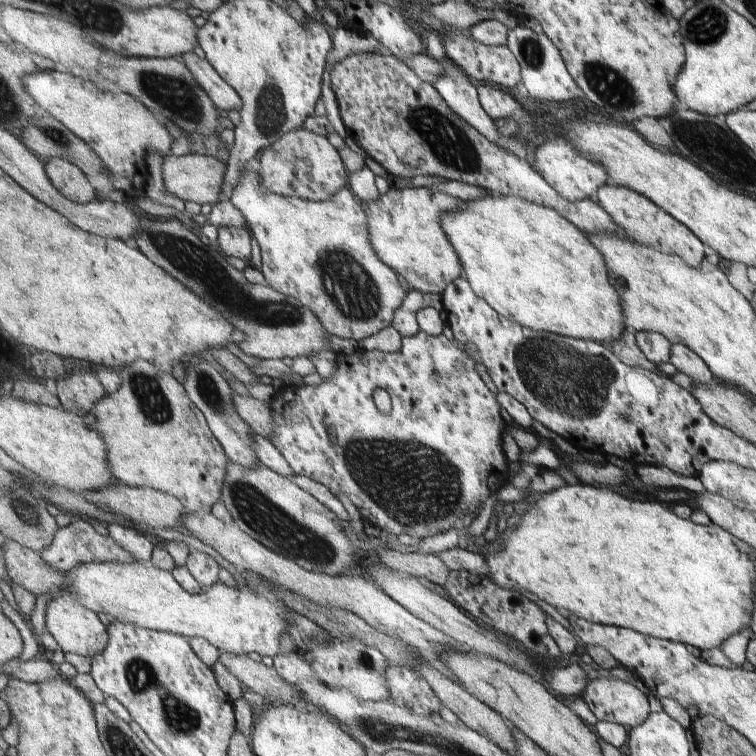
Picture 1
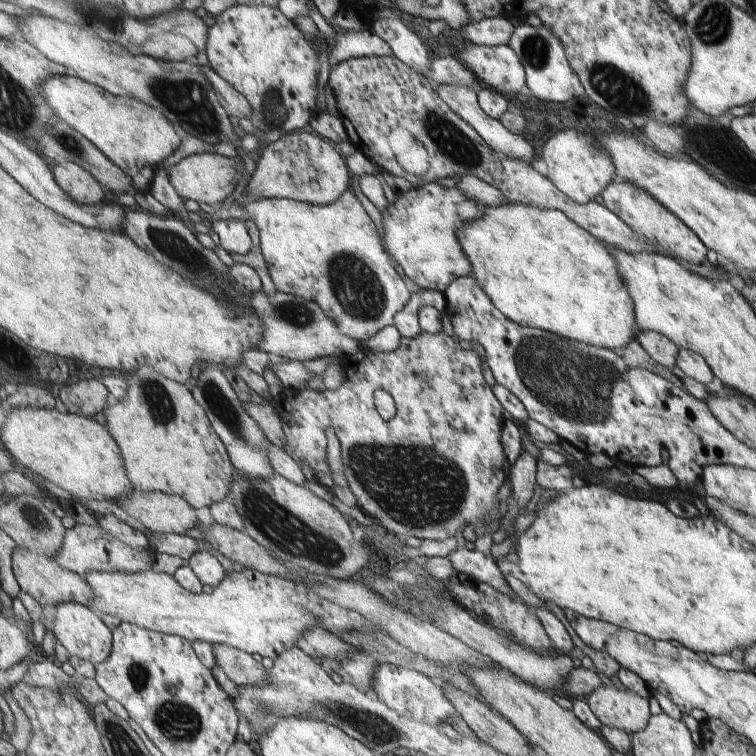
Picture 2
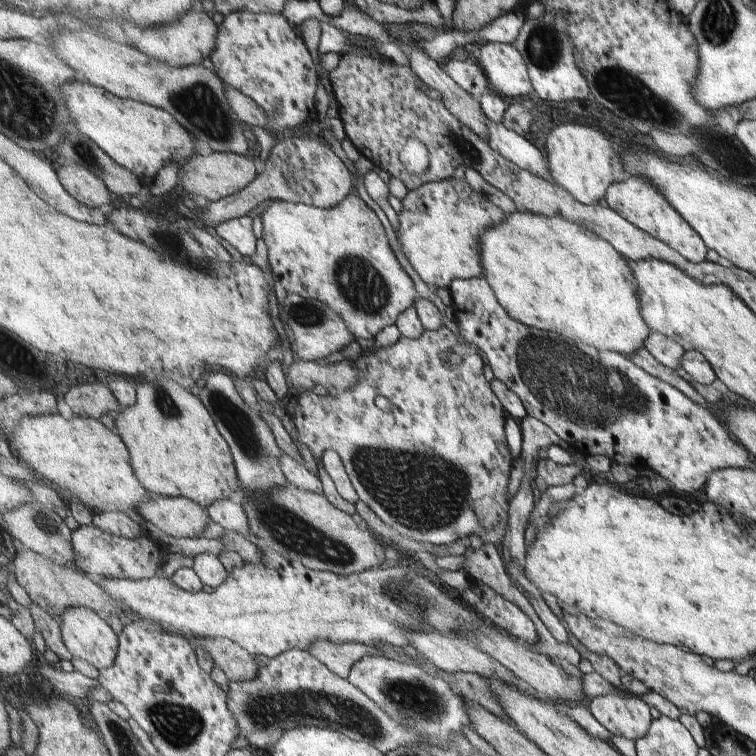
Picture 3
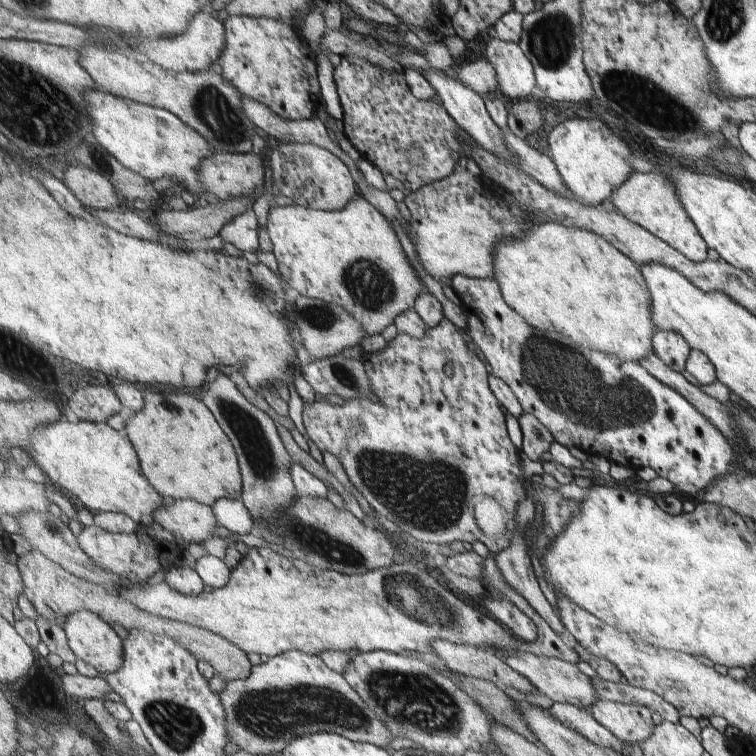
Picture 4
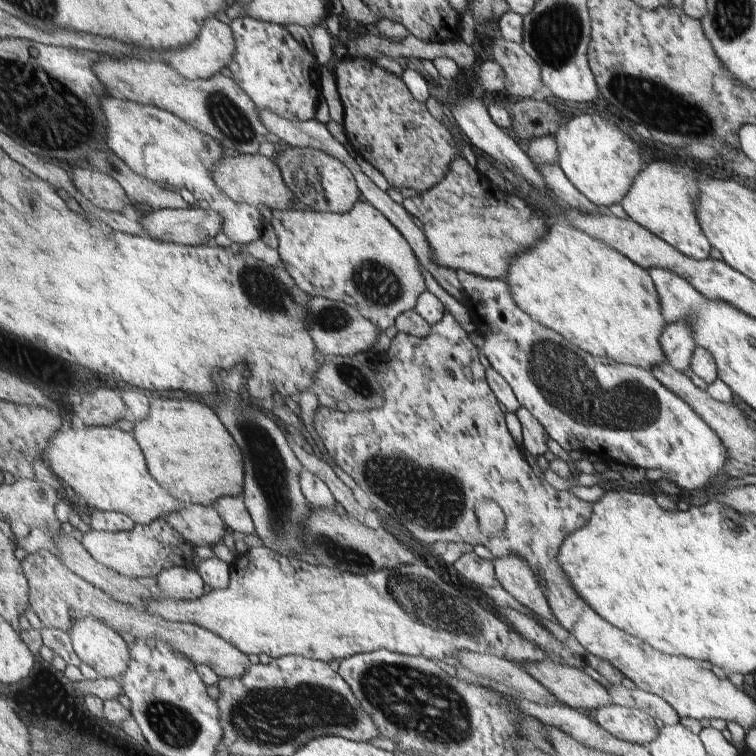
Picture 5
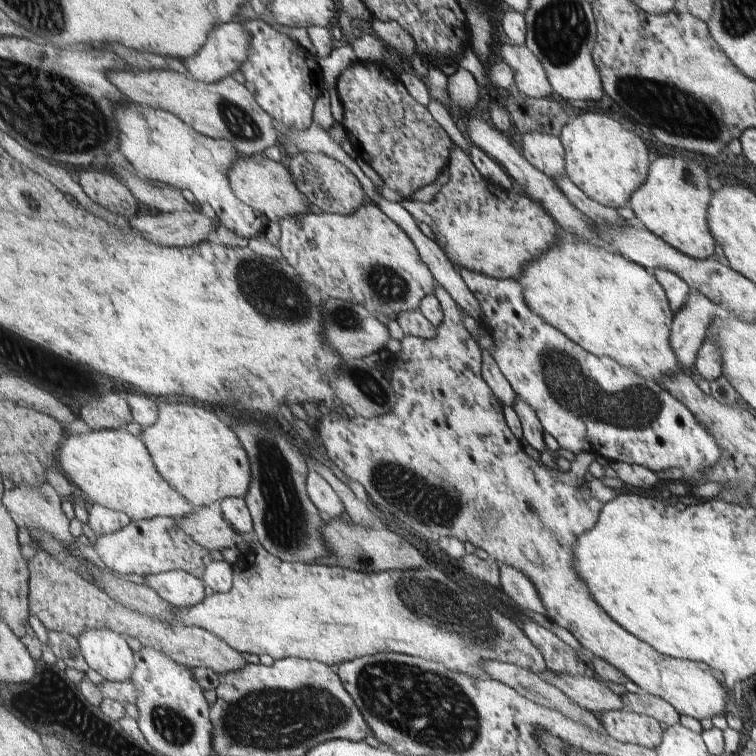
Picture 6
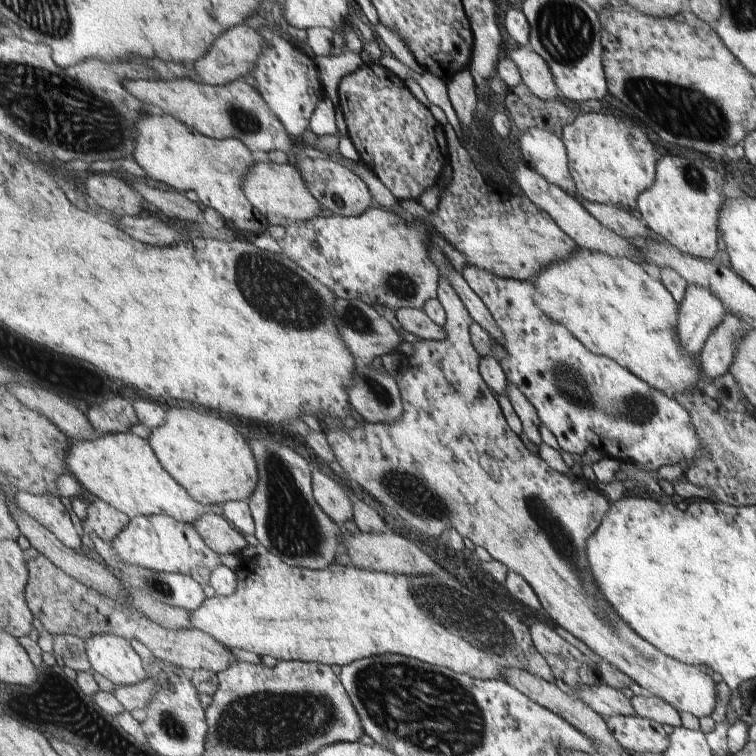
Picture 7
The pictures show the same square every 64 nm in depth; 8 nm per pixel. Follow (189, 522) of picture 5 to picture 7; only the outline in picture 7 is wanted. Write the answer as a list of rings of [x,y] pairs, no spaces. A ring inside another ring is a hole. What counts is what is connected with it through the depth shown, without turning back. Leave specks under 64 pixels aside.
[[[209,513],[193,526],[201,533],[204,541],[219,554],[238,555],[249,546],[245,535],[239,532],[223,515]]]

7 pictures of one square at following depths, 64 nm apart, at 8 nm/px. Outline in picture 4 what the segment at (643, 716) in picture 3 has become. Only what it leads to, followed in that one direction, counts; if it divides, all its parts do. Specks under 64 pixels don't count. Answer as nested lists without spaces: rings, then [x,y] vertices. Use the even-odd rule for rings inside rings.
[[[601,698],[589,711],[605,728],[626,743],[644,743],[653,736],[656,727],[652,710],[641,705],[628,705]]]

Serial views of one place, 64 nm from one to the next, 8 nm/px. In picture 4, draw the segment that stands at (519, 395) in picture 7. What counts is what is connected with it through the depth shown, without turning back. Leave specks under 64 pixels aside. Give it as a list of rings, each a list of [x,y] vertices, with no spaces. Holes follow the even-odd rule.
[[[524,412],[519,420],[524,432],[522,452],[533,461],[541,461],[541,456],[556,441],[555,437],[543,422],[531,413]]]

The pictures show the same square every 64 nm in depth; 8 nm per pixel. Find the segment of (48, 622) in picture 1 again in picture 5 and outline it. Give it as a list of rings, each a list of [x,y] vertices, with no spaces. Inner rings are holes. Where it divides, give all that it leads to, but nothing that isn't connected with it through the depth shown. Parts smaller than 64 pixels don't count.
[[[81,619],[69,631],[77,654],[101,677],[121,678],[132,656],[127,642],[114,628],[100,620]]]

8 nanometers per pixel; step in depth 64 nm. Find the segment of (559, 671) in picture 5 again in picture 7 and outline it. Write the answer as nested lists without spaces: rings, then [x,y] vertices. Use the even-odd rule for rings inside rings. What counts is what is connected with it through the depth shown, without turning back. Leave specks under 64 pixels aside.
[[[607,684],[595,685],[592,687],[583,686],[578,693],[585,704],[596,710],[605,718],[617,716],[634,717],[637,715],[633,698],[627,698],[621,689],[610,687]]]

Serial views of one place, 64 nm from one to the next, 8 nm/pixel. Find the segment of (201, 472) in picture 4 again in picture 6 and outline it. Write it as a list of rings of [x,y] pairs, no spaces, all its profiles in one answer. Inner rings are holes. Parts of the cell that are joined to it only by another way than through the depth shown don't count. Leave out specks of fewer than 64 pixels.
[[[160,402],[158,421],[143,429],[145,441],[159,472],[197,507],[217,507],[229,497],[246,498],[252,483],[250,456],[240,436],[211,408]]]

